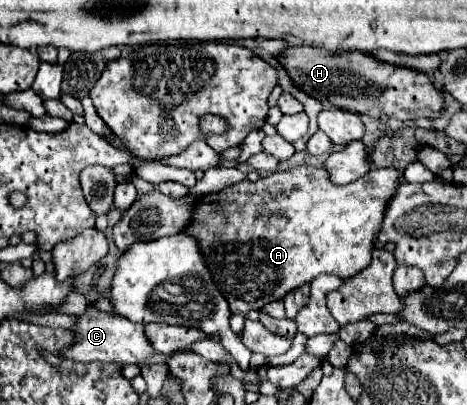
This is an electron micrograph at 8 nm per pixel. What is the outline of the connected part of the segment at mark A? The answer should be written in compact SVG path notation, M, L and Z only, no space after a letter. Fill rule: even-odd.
M301 165L301 167L295 167L291 171L277 171L277 173L271 173L267 177L261 177L257 183L251 183L249 179L243 179L241 183L229 185L219 193L207 195L207 199L203 199L203 203L195 207L195 211L191 215L191 223L187 225L185 233L191 235L199 243L201 255L205 257L205 263L207 263L209 273L213 277L213 283L217 285L217 289L227 299L227 303L231 307L231 313L233 315L237 315L237 313L247 315L251 309L261 311L267 303L283 299L289 291L293 291L293 289L297 289L297 287L301 287L305 283L311 283L311 279L321 275L321 273L333 273L333 275L337 275L341 279L349 279L349 277L357 275L361 269L365 269L369 265L369 261L371 261L371 249L375 245L375 237L377 237L377 231L381 227L381 221L383 221L385 205L387 205L387 201L393 197L395 189L397 189L397 177L399 177L397 169L371 169L365 177L361 177L361 179L349 183L349 185L333 185L329 181L329 175L327 175L325 169Z

